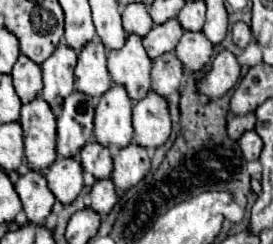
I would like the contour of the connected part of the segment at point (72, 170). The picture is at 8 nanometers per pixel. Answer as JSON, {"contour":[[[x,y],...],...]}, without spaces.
{"contour":[[[58,156],[52,162],[52,166],[46,168],[46,178],[48,178],[48,186],[50,186],[52,194],[62,204],[70,204],[84,186],[82,164],[72,156],[68,156],[68,158]]]}

